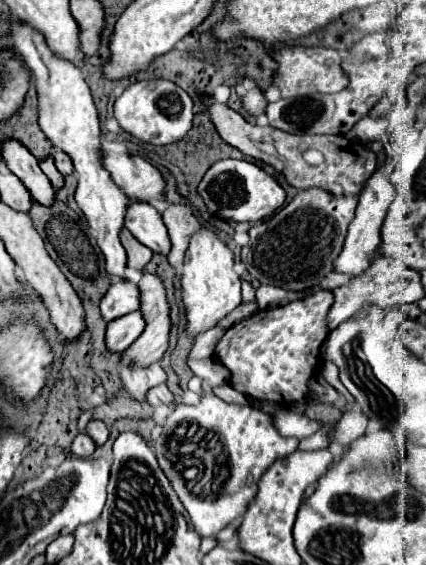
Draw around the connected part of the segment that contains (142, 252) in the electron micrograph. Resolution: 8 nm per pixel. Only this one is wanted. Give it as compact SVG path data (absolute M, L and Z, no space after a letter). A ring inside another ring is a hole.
M127 229L121 231L121 243L125 245L125 251L127 251L127 267L129 269L141 271L151 261L153 251L149 247L145 247L143 243L139 243Z

